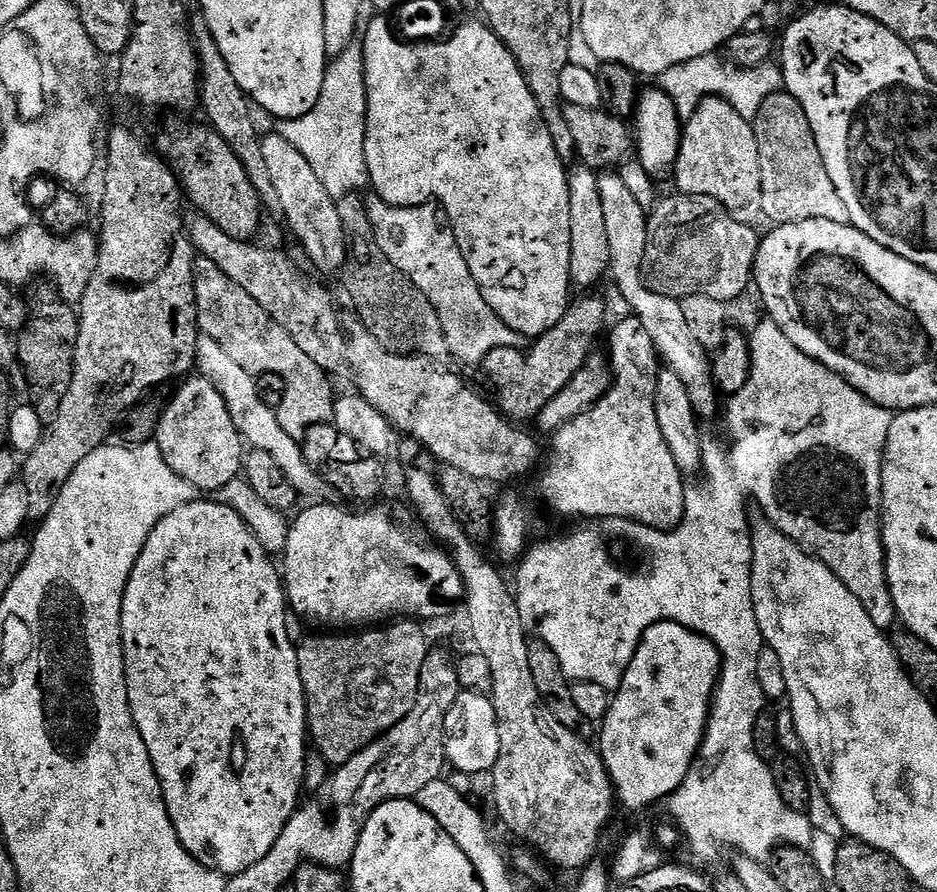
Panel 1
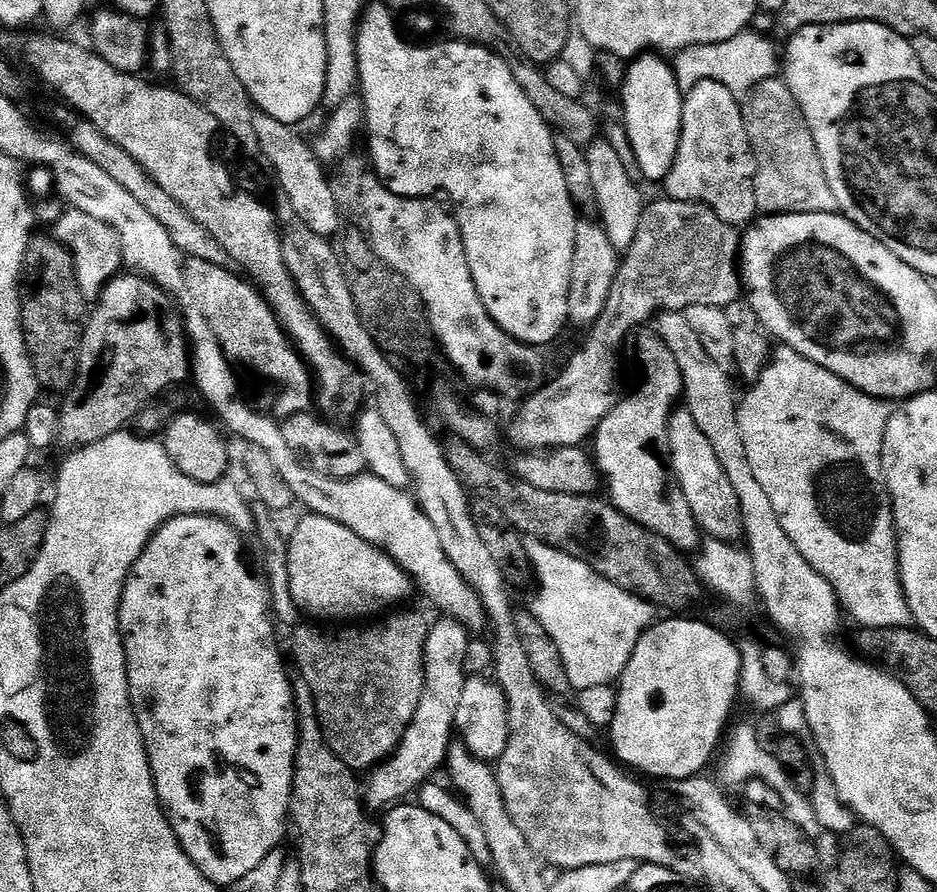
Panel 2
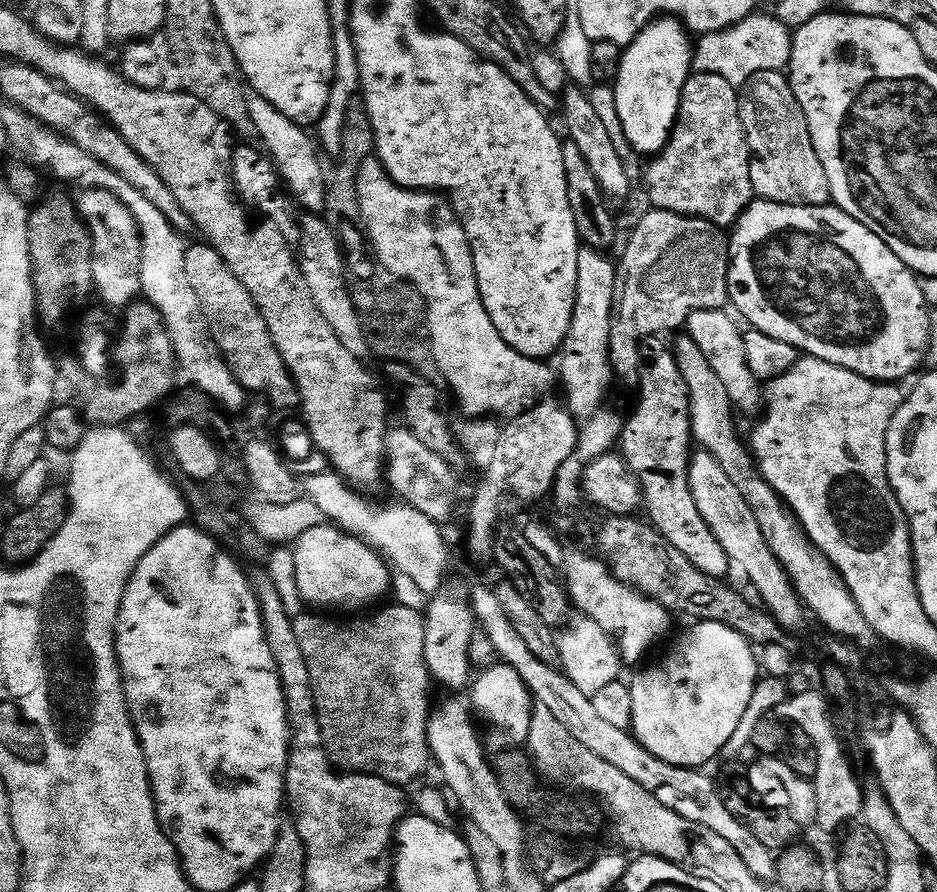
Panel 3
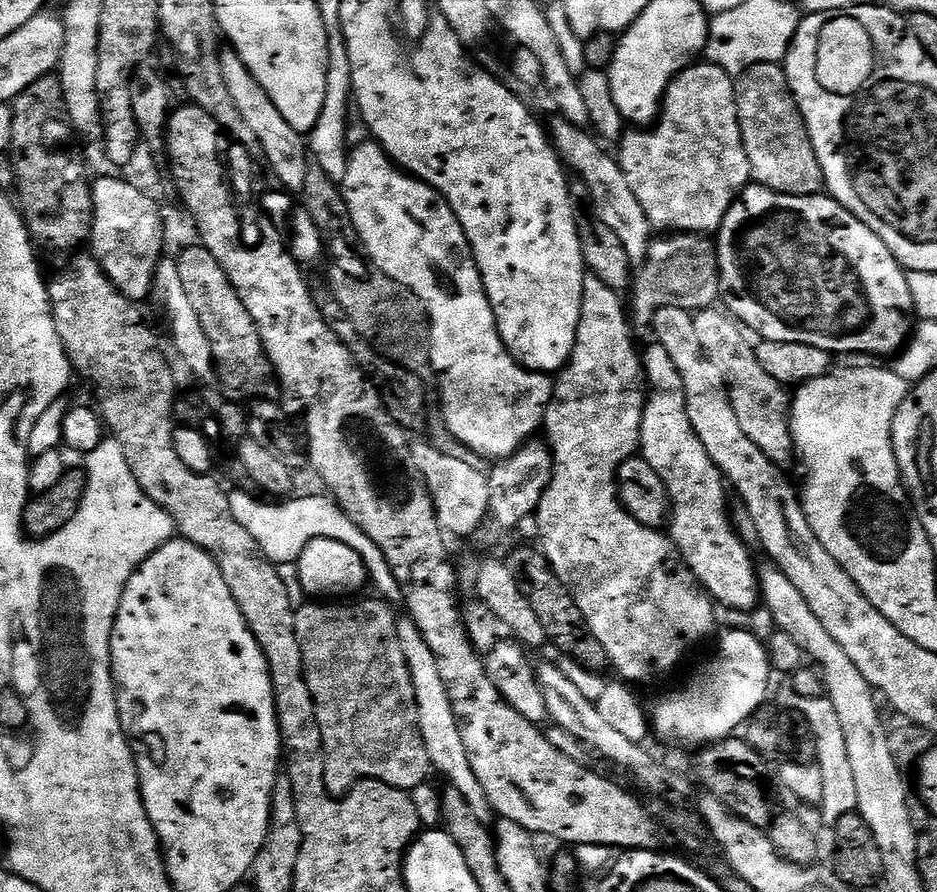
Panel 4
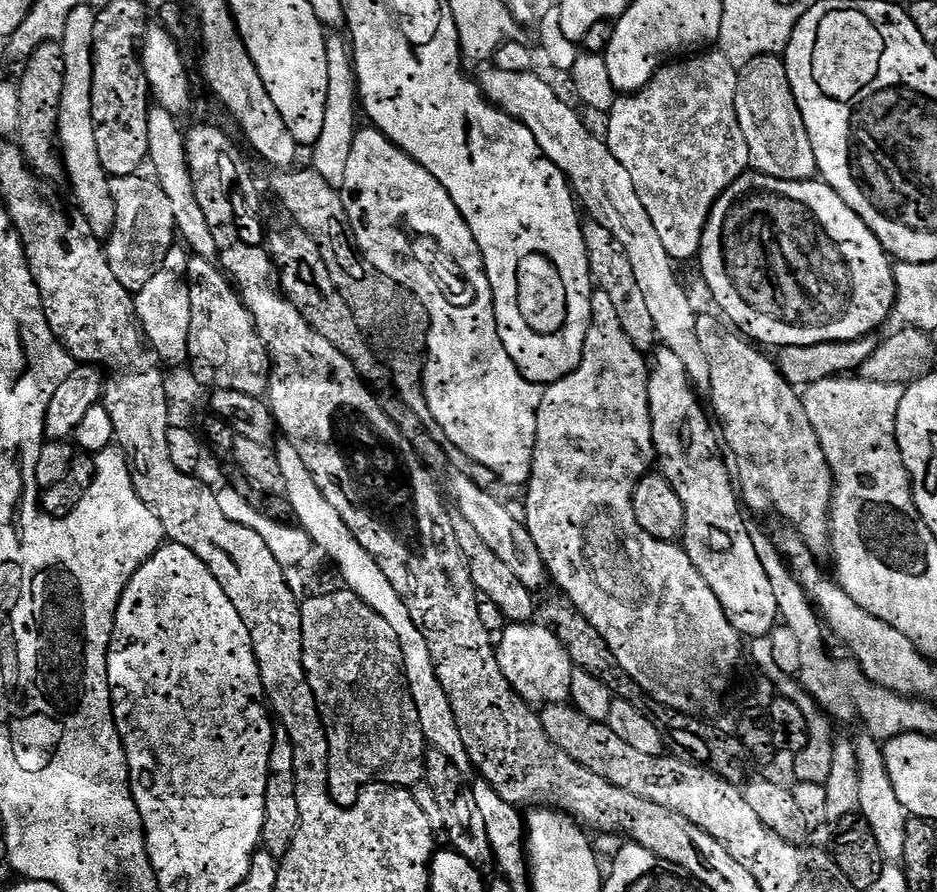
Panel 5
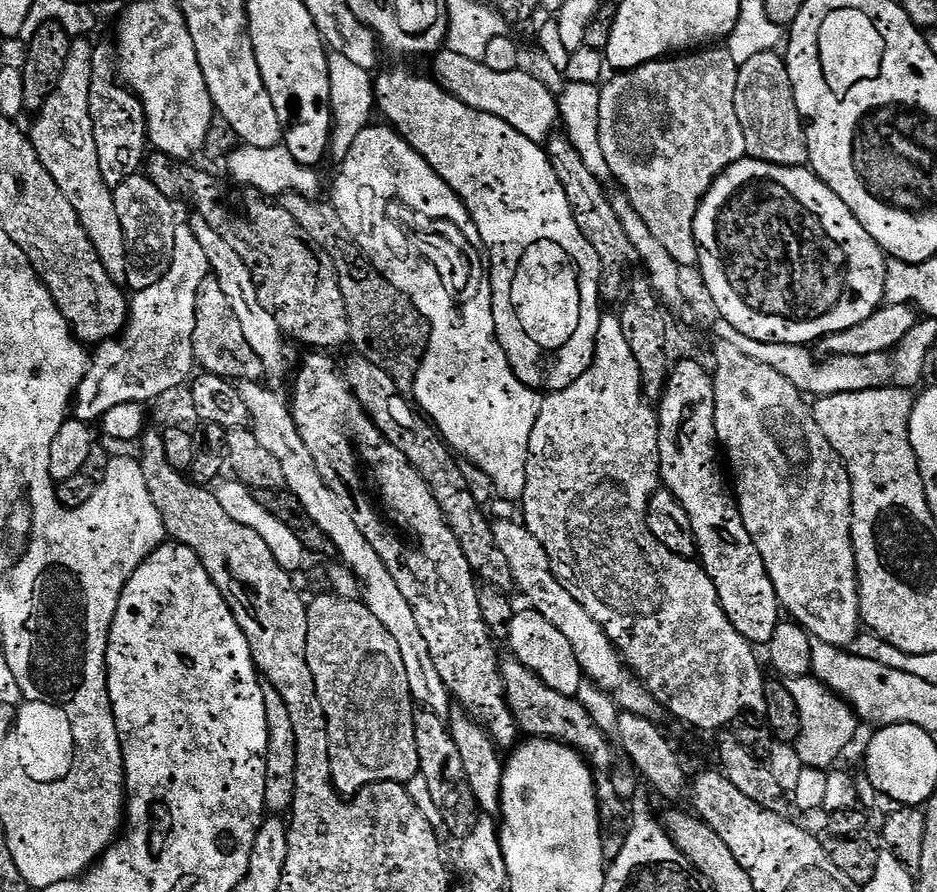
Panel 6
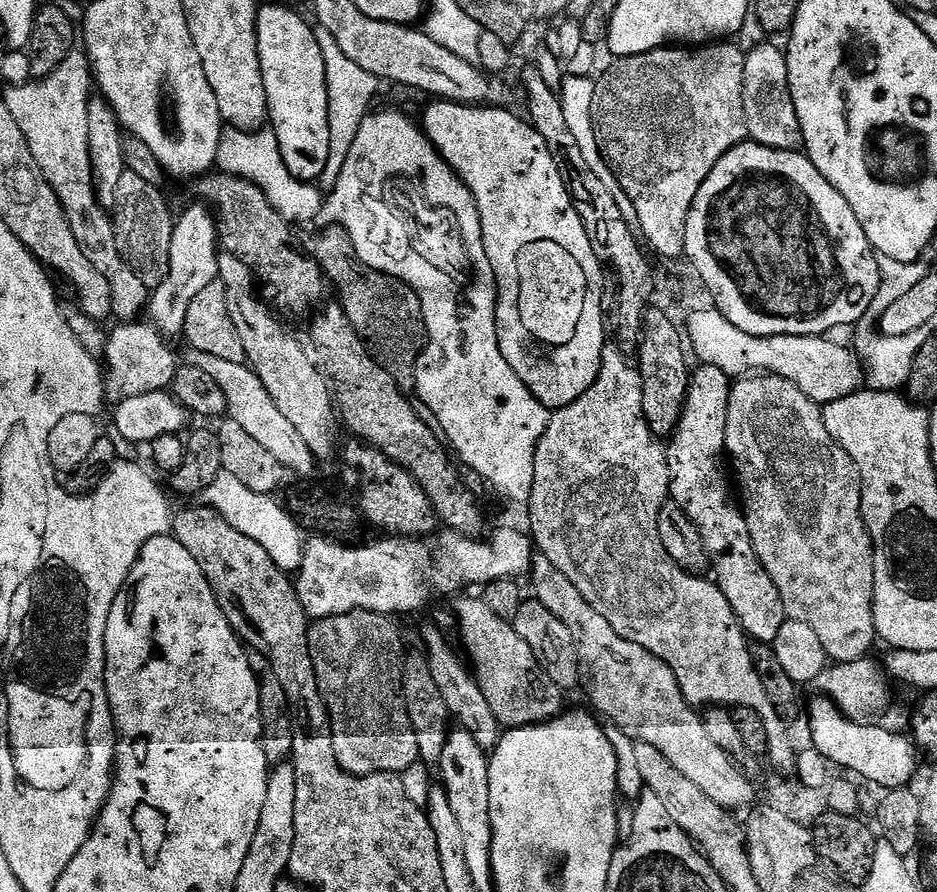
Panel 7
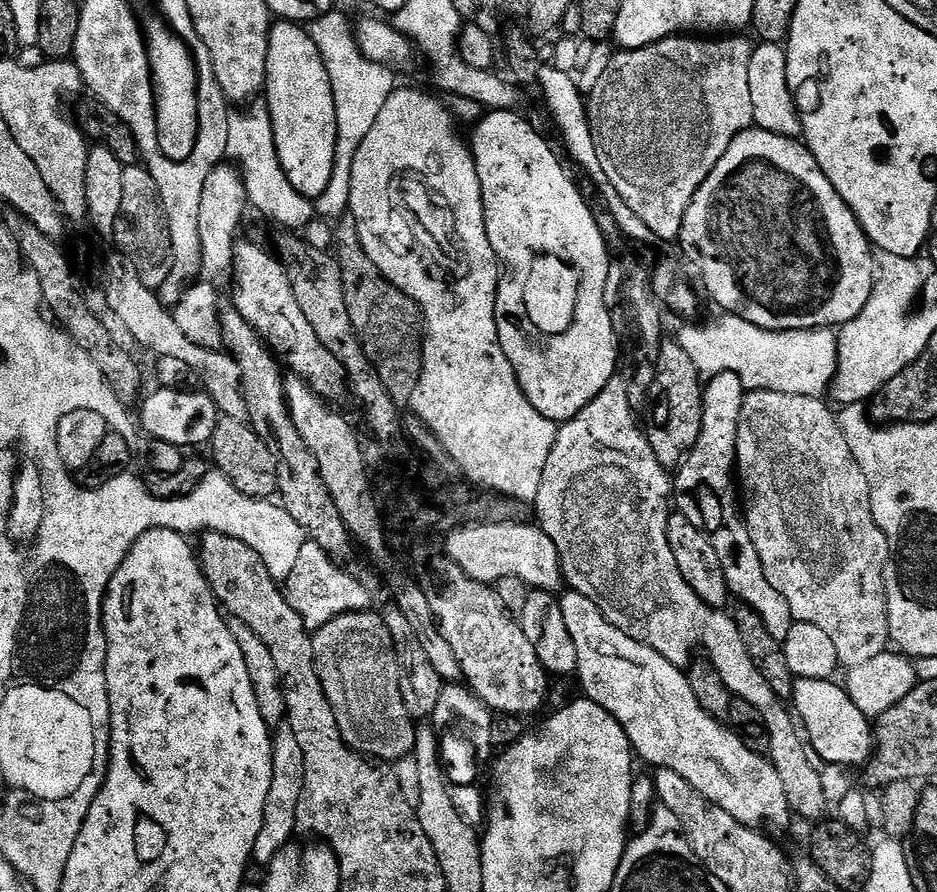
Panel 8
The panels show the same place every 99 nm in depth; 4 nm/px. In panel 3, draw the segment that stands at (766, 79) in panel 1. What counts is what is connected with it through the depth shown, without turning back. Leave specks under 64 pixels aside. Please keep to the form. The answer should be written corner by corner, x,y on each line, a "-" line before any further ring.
760,15
747,16
742,22
721,32
701,35
694,44
693,69
696,72
718,74
718,78
726,78
726,82
738,90
743,89
748,80
759,72
784,72
792,60
793,33
775,15

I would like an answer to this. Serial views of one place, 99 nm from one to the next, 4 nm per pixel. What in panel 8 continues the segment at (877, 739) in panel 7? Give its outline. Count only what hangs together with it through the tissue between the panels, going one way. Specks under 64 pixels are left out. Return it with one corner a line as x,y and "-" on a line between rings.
802,678
792,686
791,703
802,725
807,743
821,755
828,766
834,764
867,765
874,752
874,728
868,717
851,701
848,690
835,679

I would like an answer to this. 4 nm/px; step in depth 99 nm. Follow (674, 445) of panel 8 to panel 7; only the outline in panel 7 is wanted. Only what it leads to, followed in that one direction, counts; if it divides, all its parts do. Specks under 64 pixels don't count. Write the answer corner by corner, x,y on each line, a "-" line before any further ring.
657,306
649,307
648,311
644,313
644,334
640,338
640,346
638,349
638,367
640,370
640,377
644,385
642,386
642,410
646,422
650,426
650,430
658,438
668,438
676,431
682,412
684,410
684,403
688,397
688,381
690,379
690,367
684,361
684,348
686,352
686,340
680,332
676,329
676,324

